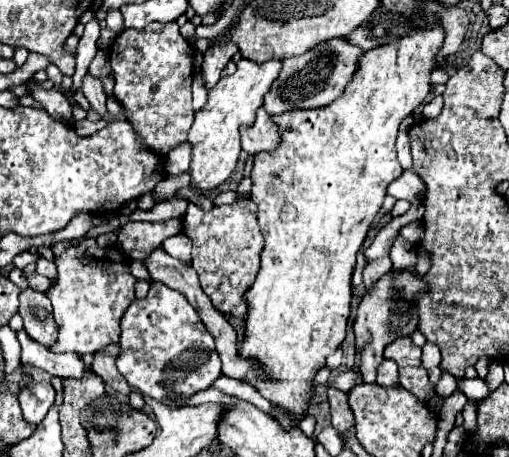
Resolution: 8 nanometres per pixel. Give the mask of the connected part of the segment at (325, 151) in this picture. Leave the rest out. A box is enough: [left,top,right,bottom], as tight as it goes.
[239,23,443,431]

